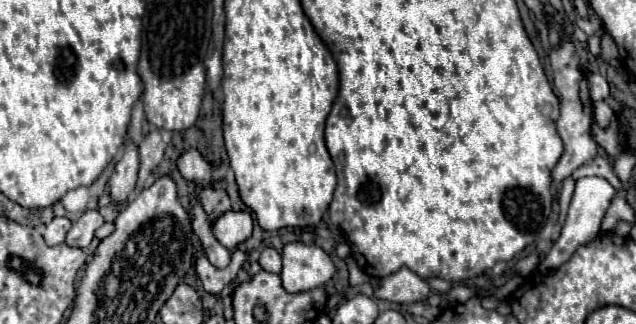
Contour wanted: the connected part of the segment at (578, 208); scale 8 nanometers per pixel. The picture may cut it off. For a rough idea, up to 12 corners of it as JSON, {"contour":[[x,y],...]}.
{"contour":[[581,177],[559,239],[539,263],[555,271],[599,235],[615,195],[603,177]]}

